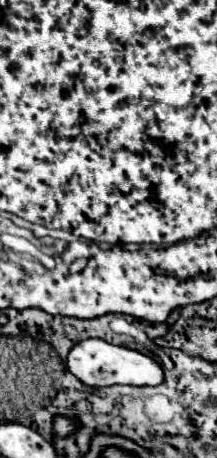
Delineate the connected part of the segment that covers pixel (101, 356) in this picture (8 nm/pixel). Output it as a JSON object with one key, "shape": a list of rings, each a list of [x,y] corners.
{"shape":[[[85,339],[77,343],[69,357],[67,357],[67,369],[87,387],[101,387],[101,383],[121,383],[121,385],[159,385],[163,383],[163,371],[161,367],[147,355],[111,345],[103,339]]]}

